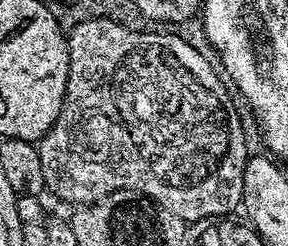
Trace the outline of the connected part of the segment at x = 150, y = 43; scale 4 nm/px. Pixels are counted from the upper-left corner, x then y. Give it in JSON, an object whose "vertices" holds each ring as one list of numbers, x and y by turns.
{"vertices":[[100,17,99,19,87,19,83,23,79,23,73,29,68,30,67,40,69,43,69,70,67,71,67,91,63,95,63,107,59,111,59,115,55,119,55,123,47,131,47,135,41,138,37,145,39,151,39,163,43,167,43,179,45,180,45,189,48,192,53,192,55,196,61,201,70,201,70,206,76,207,78,205,93,205,97,201,102,201,107,195,111,195,115,191,123,191,124,189,131,189,134,193,142,193,144,197,150,197,152,201,157,202,159,205,164,205,175,215,179,215,181,220,186,223,192,223,194,221,203,221,206,219,212,219,214,217,224,217,232,214,232,209,242,204,243,201,243,175,245,174,245,162,249,160,251,156,251,150,245,146,245,133,241,130,241,117,237,114,237,109,233,106,233,101,229,98,230,90,227,88,226,82,223,80,222,74,215,68,214,62,204,57,199,50,193,45,188,45,181,37,176,37,176,32,173,31,161,31,165,33,141,33,140,28,128,29,123,27,119,23,115,23,109,17]]}

